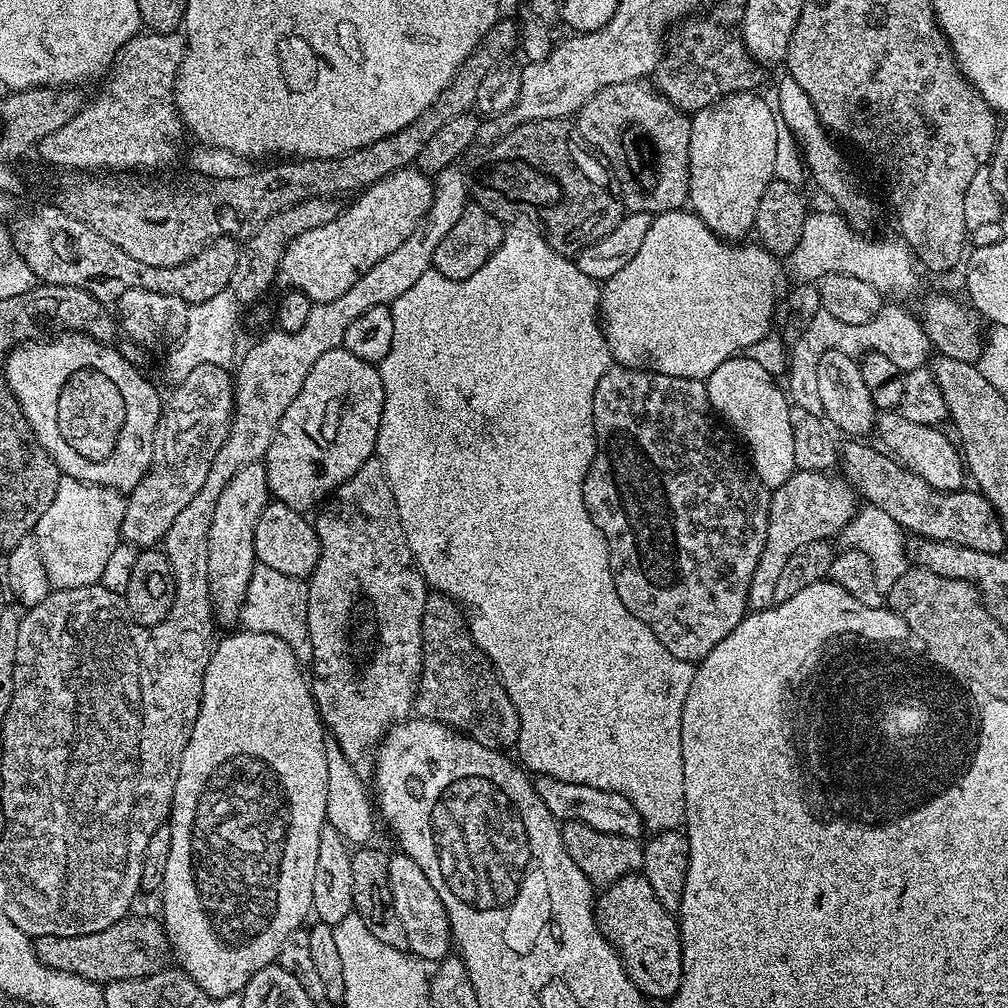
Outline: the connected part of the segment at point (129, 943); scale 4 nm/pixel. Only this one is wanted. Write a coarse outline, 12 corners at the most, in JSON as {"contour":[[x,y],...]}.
{"contour":[[157,917],[39,936],[51,969],[99,984],[148,976],[170,950]]}

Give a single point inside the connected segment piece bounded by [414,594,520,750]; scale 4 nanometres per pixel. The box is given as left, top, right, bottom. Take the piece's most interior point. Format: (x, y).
(459, 688)

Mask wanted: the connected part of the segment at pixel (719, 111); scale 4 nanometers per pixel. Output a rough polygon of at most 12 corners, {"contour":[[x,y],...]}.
{"contour":[[737,92],[691,117],[689,205],[714,235],[756,227],[775,109]]}

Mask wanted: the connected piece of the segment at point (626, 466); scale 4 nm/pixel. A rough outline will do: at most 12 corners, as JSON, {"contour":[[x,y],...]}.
{"contour":[[598,378],[584,505],[674,658],[744,621],[771,491],[705,381]]}

